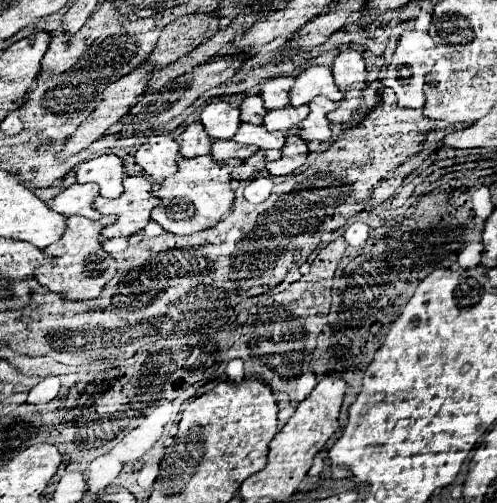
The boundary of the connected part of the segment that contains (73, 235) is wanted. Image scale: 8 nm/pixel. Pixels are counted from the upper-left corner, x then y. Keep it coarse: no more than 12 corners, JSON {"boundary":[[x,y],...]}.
{"boundary":[[115,216],[66,217],[62,239],[44,249],[36,279],[86,301],[116,273],[98,235]]}

